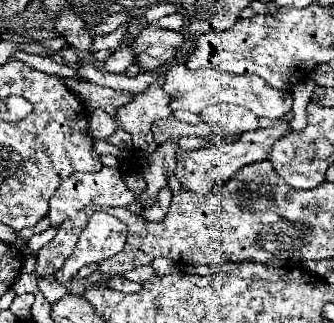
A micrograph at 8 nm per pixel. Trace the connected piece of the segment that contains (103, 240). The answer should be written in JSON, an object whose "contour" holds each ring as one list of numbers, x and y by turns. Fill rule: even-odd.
{"contour":[[97,211,91,215,85,231,79,235,79,241,73,249,73,253,65,259,63,269,55,273,55,281,61,285,67,285,75,279,79,269,87,263,99,263,103,259,109,259,117,255,127,237,127,225,123,225,117,217]]}

